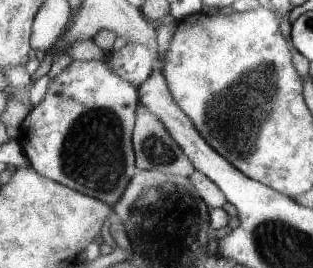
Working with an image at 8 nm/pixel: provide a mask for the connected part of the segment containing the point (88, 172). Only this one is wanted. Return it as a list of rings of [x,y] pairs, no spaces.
[[[74,59],[57,78],[52,80],[43,104],[32,109],[20,127],[17,138],[39,174],[68,186],[77,192],[114,205],[121,201],[131,180],[140,171],[134,144],[138,110],[142,105],[140,87],[121,78],[107,60],[81,62]]]

